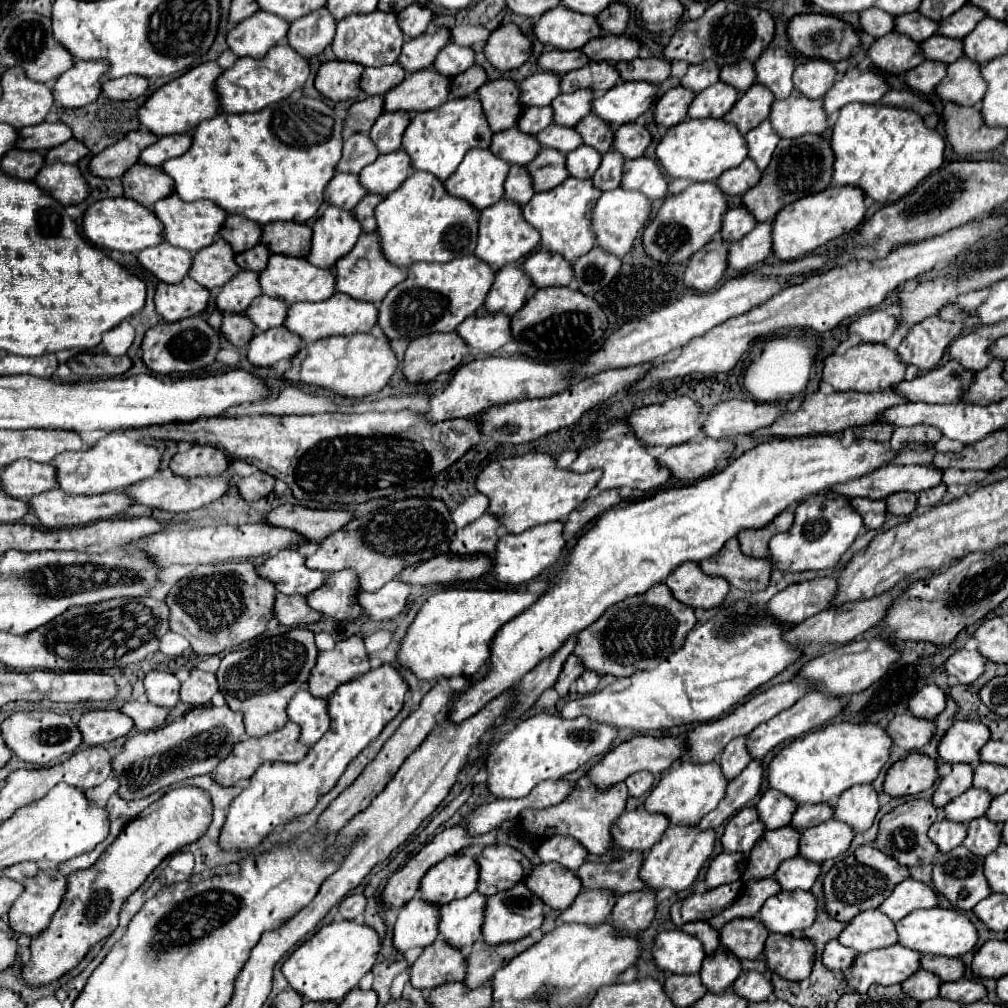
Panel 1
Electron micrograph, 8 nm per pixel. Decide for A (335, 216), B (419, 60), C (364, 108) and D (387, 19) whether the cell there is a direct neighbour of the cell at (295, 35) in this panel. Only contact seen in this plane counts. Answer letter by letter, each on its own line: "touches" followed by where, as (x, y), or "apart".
A: apart
B: apart
C: apart
D: touches (335, 33)

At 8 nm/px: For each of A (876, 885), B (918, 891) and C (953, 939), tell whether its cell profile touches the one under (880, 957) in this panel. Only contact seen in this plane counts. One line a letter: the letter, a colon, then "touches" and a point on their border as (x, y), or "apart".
A: apart
B: apart
C: touches (909, 948)

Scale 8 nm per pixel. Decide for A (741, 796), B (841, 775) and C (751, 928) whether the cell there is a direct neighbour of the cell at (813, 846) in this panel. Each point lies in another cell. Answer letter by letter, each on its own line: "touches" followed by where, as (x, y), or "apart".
A: apart
B: apart
C: apart

